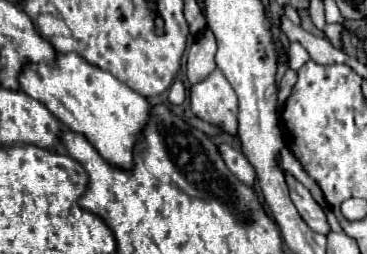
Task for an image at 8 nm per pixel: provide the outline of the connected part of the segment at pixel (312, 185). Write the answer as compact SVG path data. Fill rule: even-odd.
M285 147L283 151L281 151L281 167L283 167L283 171L285 173L289 173L289 175L293 175L301 185L305 185L307 189L309 189L309 193L313 195L313 199L323 207L323 209L327 209L329 205L327 205L327 201L325 201L325 197L323 197L323 191L319 189L319 185L303 171L303 167L301 167L301 163L291 155L291 151Z

